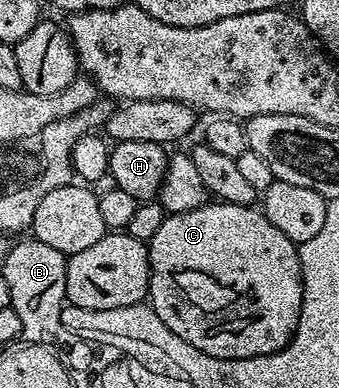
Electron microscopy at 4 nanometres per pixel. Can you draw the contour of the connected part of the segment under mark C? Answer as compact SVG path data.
M208 201L200 209L192 209L188 213L167 214L156 237L150 239L148 250L150 253L149 306L153 307L160 321L164 321L168 329L172 329L172 333L184 337L188 345L196 345L200 353L208 353L212 357L221 359L247 359L282 351L292 341L302 312L302 266L298 256L298 247L291 239L284 237L284 233L280 233L280 229L276 229L276 225L272 225L261 210L253 206L245 207L221 201Z

